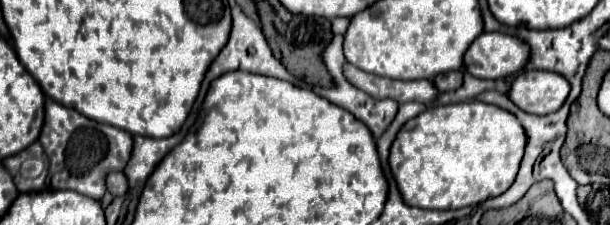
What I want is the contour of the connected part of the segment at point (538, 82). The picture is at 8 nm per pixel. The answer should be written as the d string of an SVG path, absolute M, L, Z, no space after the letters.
M524 71L510 89L510 99L526 113L556 113L570 93L570 83L552 71Z

